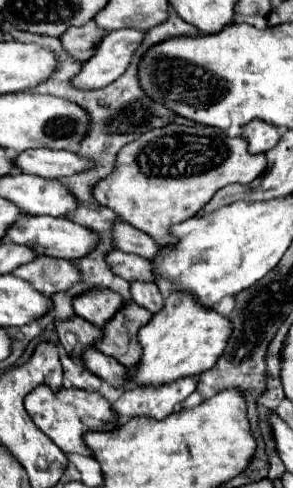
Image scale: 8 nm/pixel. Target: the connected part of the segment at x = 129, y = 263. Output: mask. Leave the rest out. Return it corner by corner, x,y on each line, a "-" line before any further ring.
113,249
105,255
105,263
115,275
123,277
125,281
151,279
151,263
139,255
131,255
131,253

